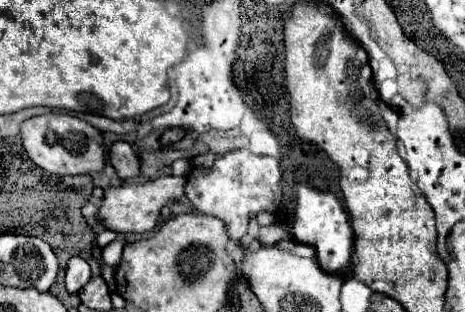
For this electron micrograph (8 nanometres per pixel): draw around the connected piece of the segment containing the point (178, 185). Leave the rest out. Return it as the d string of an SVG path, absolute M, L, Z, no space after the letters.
M165 176L165 178L157 178L153 182L145 182L145 184L125 184L125 186L119 186L119 188L107 188L97 216L103 224L103 228L113 230L117 234L121 234L121 232L147 234L155 228L161 208L167 202L183 196L183 186L185 186L185 178Z

